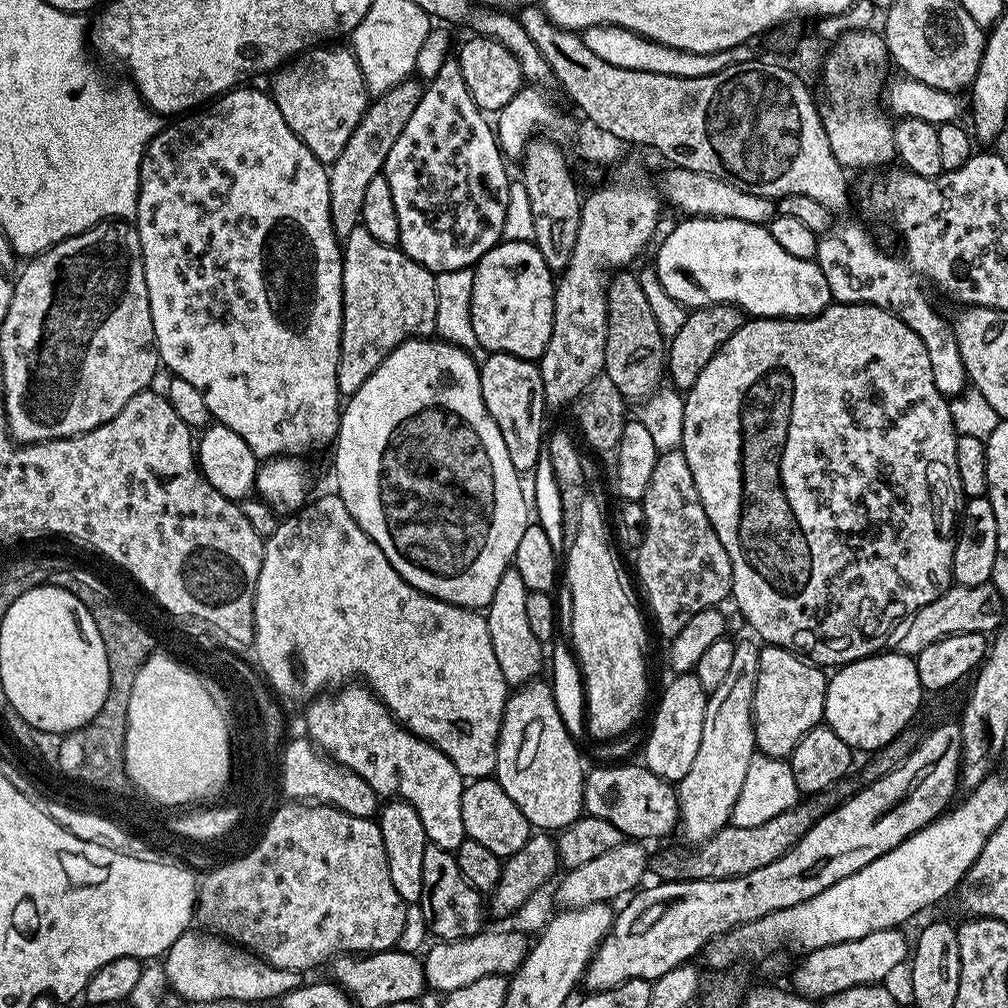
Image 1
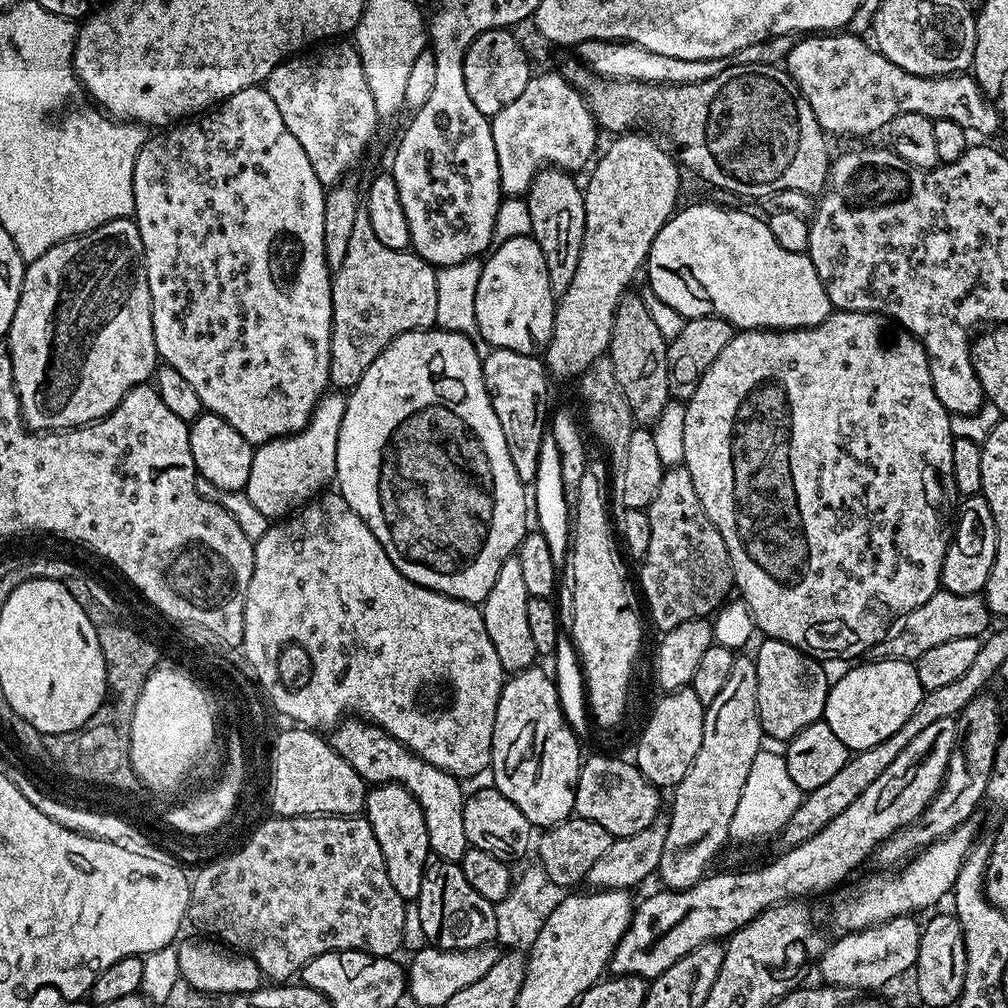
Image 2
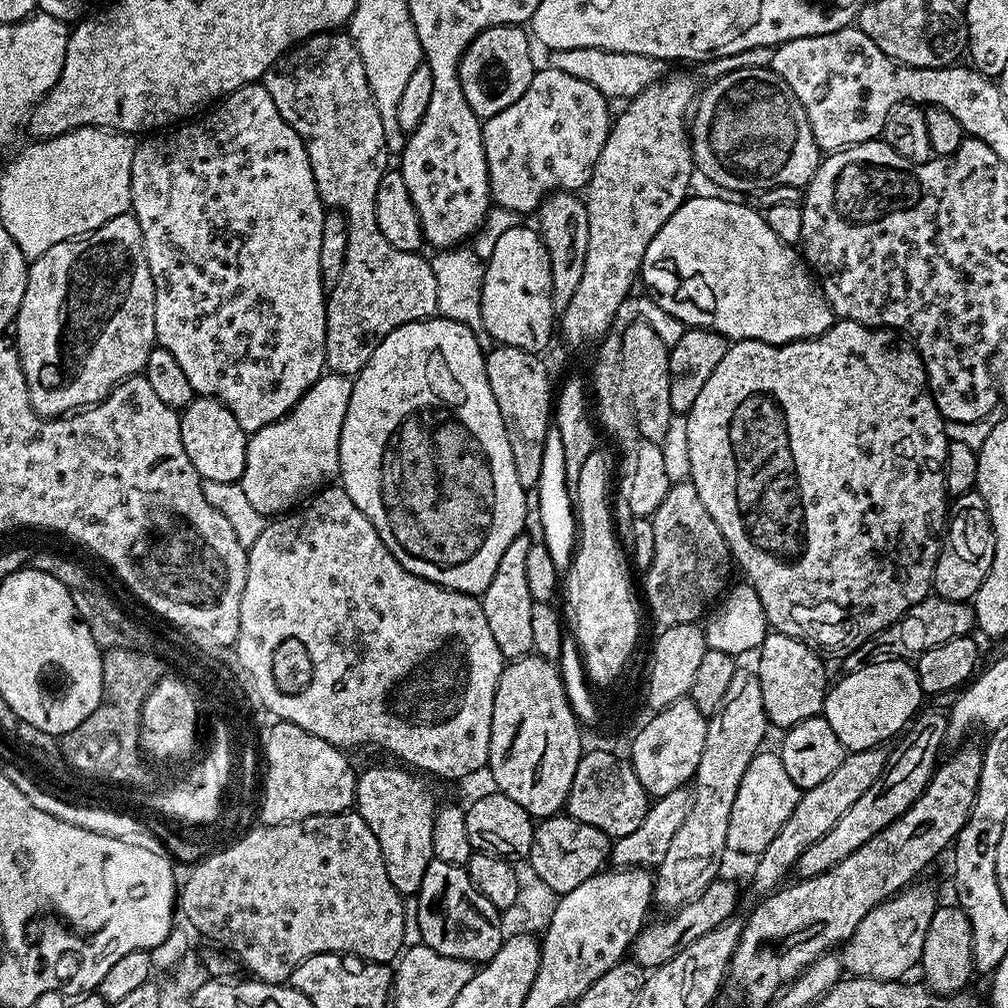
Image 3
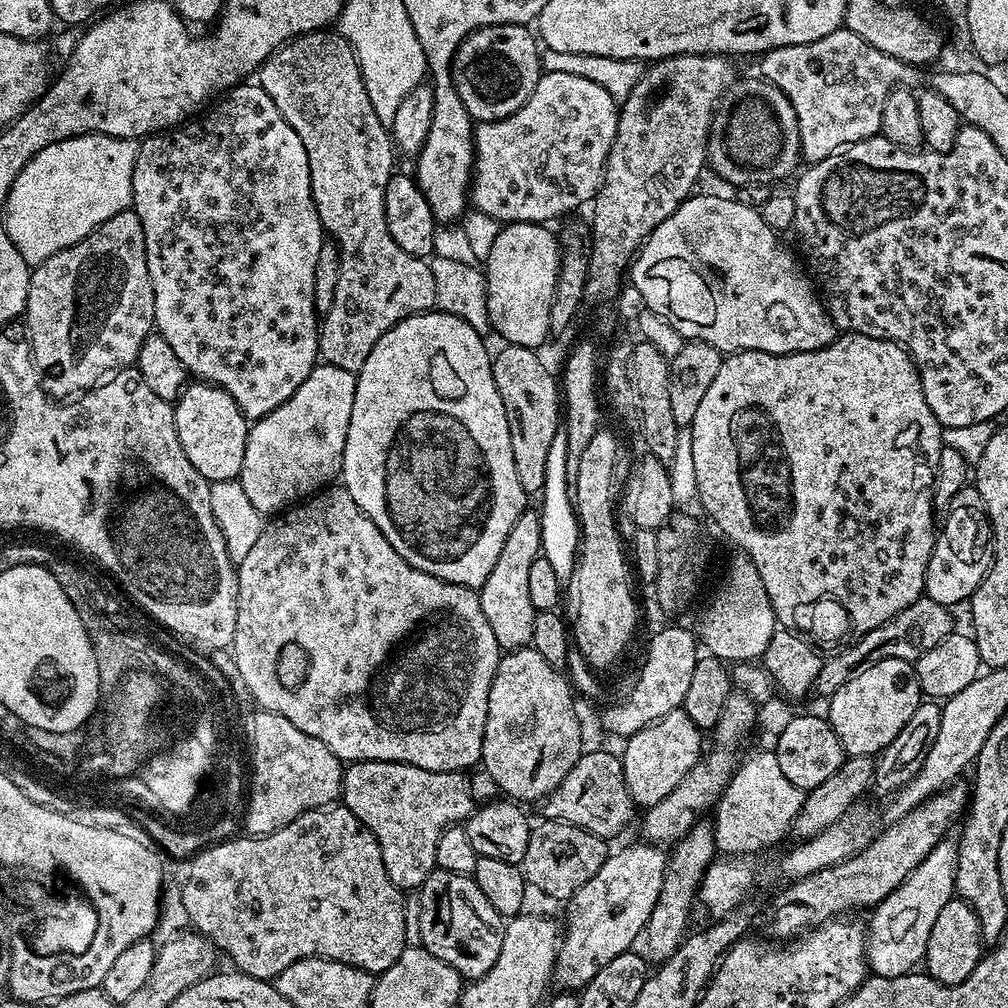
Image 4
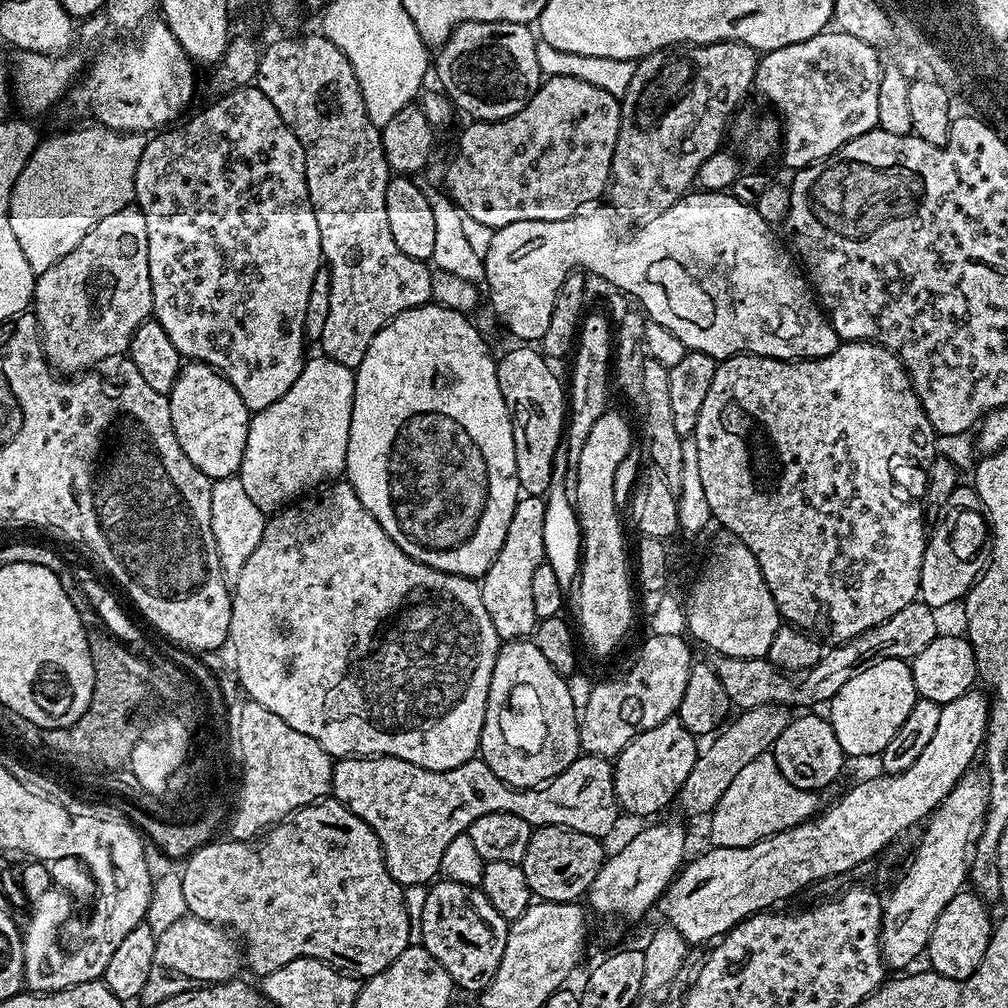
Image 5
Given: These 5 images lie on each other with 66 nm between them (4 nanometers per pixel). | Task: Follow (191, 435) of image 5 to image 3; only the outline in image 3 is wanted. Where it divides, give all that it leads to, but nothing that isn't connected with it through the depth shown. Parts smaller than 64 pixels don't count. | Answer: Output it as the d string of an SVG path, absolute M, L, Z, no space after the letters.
M197 398L183 409L180 418L182 446L200 475L201 481L237 483L246 466L247 444L249 433L238 426L238 418L219 400Z

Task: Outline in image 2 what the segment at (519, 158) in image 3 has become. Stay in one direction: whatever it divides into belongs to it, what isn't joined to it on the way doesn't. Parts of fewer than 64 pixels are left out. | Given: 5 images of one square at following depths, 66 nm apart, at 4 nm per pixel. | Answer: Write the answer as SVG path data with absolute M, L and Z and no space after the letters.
M559 71L533 75L526 82L526 90L522 90L510 106L491 117L490 123L494 150L498 154L500 191L504 196L523 197L536 175L549 166L587 169L598 152L596 116L583 94Z

